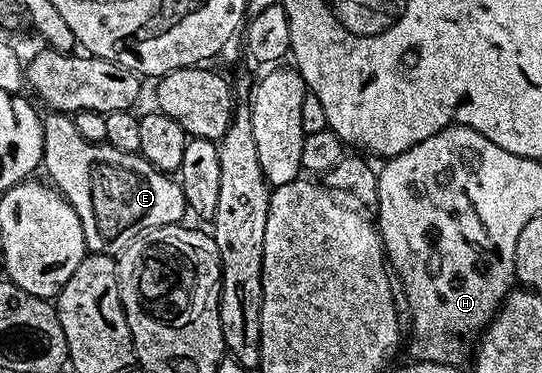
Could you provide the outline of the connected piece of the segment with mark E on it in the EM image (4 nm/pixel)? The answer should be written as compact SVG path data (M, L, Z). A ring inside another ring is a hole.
M50 112L42 121L42 129L44 130L44 154L42 155L41 167L44 169L44 172L46 168L47 174L50 175L48 177L49 183L58 189L58 193L69 202L72 210L76 210L76 218L80 218L80 226L84 230L84 242L86 243L87 253L96 256L117 257L118 253L123 252L141 232L146 232L150 228L159 228L165 224L179 223L183 219L182 215L187 215L188 209L186 207L186 199L182 193L181 183L173 175L161 172L156 166L152 166L141 154L137 152L125 152L105 142L94 143L92 141L86 141L81 136L73 119L69 115L61 112Z

